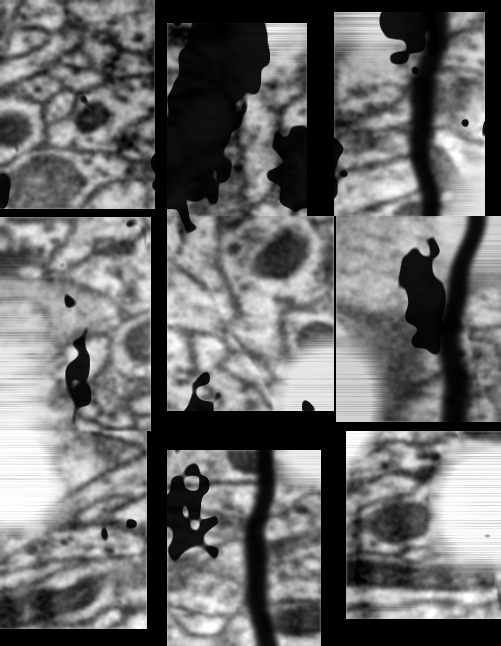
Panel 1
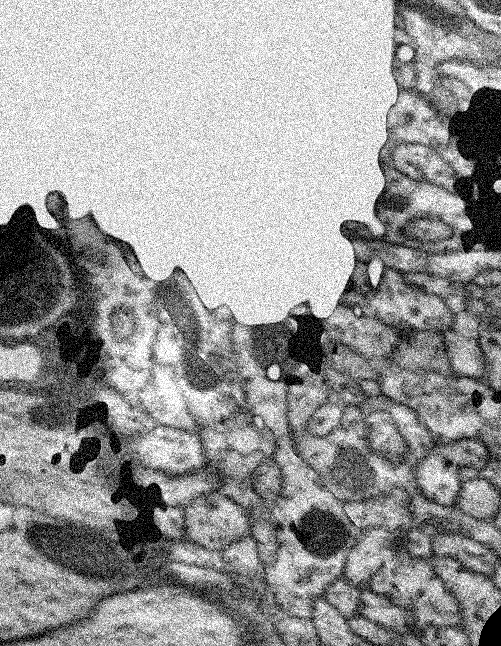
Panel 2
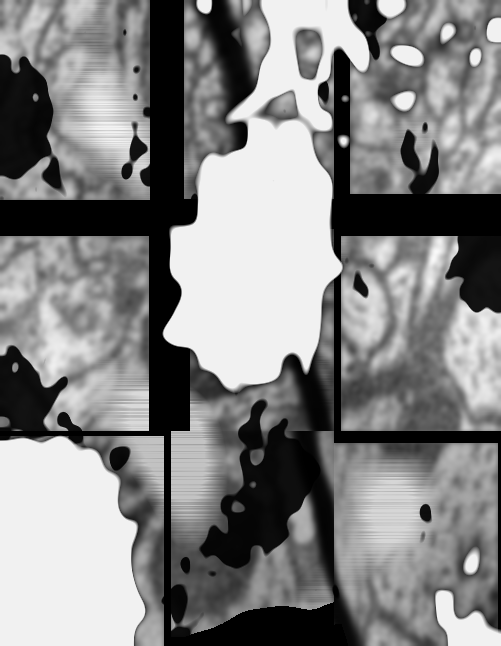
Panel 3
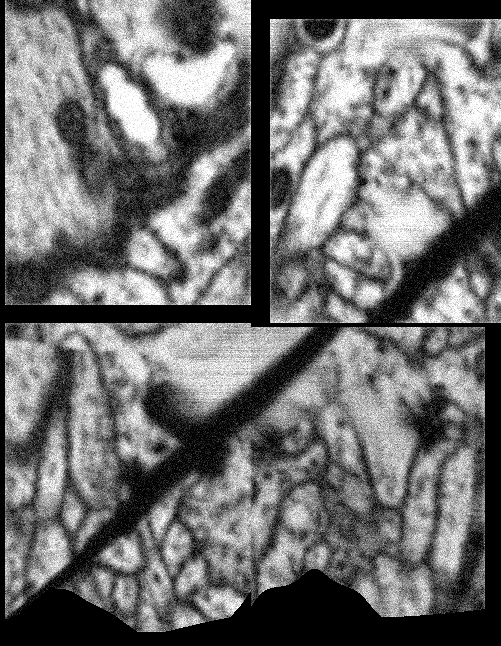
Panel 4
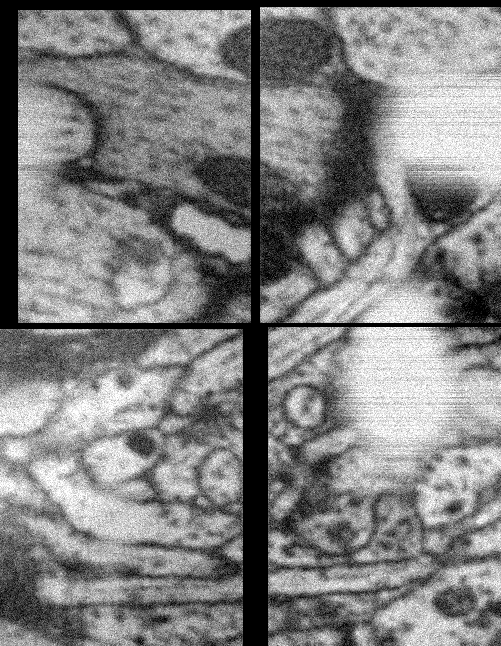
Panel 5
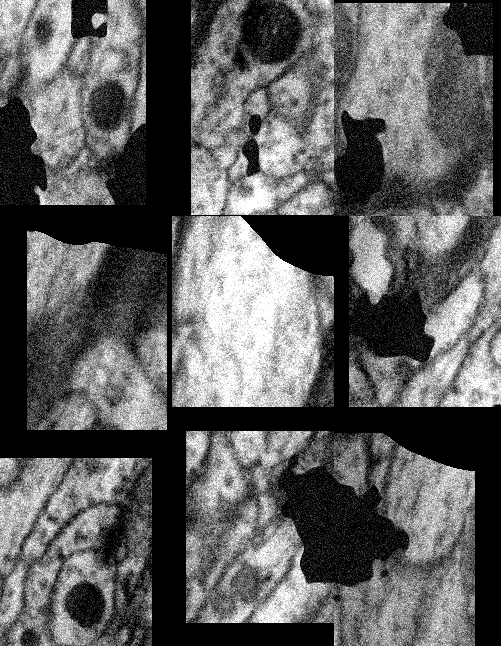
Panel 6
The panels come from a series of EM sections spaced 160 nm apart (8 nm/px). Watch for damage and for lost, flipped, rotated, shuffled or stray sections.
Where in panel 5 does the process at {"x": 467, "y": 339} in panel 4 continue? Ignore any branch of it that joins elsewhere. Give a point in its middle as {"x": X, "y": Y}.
{"x": 343, "y": 608}

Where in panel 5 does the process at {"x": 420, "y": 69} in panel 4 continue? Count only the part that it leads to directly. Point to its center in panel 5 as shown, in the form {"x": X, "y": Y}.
{"x": 107, "y": 461}

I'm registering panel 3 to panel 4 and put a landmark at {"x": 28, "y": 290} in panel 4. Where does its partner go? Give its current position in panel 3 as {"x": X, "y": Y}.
{"x": 388, "y": 343}

